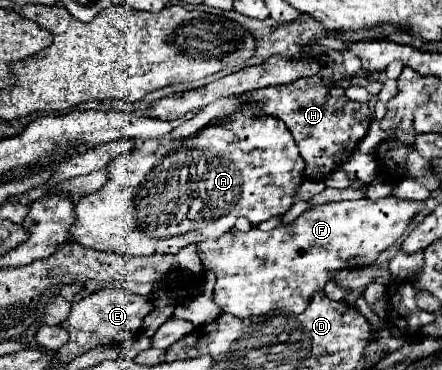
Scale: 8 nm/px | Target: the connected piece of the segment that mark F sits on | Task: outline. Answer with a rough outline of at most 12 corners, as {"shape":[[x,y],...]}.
{"shape":[[422,201],[314,205],[272,231],[196,243],[214,303],[302,313],[368,267]]}

